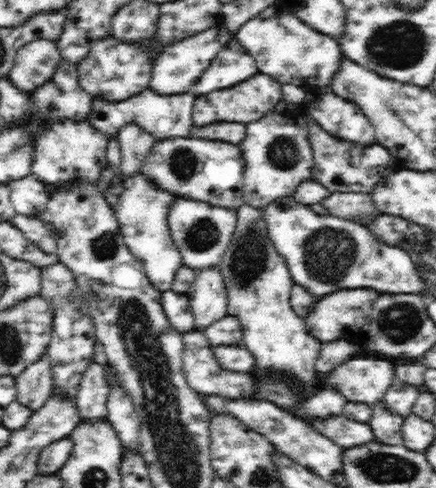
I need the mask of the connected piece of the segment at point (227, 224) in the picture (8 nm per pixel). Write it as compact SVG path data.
M178 197L175 201L167 221L172 240L181 252L183 264L196 272L218 266L236 230L238 210L194 202L184 197Z

